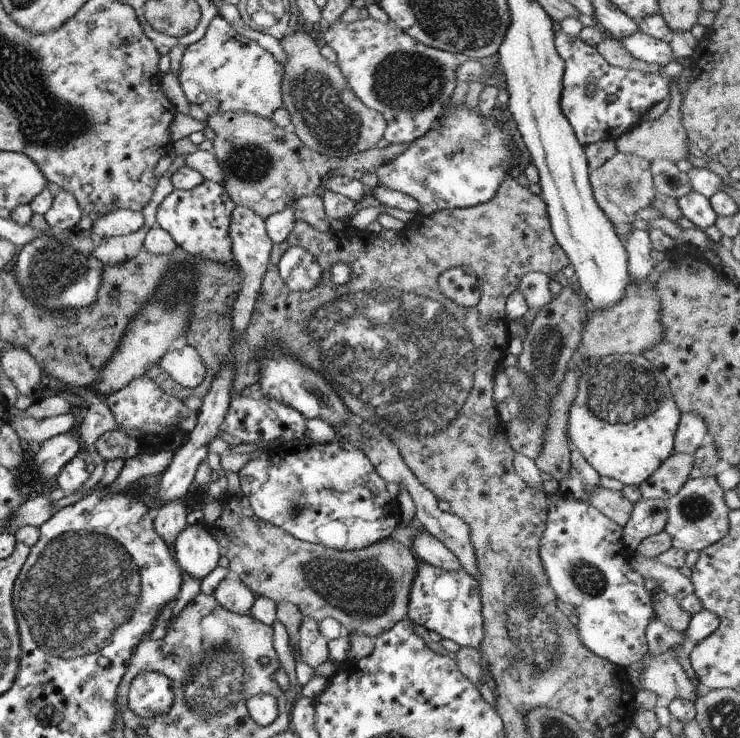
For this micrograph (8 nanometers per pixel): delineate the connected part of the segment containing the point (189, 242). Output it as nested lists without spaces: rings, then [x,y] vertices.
[[[204,180],[199,186],[186,191],[173,189],[158,205],[155,225],[171,236],[177,249],[231,267],[236,263],[231,252],[228,226],[234,208],[233,201],[221,184]]]

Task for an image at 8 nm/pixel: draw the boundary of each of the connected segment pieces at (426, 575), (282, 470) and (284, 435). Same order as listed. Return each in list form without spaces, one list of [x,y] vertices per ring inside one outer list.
[[[419,560],[416,561],[415,570],[408,594],[406,617],[415,625],[436,632],[441,638],[448,638],[460,647],[477,649],[483,638],[477,578],[467,574],[463,567],[444,571]]]
[[[335,440],[325,444],[313,443],[311,446],[307,446],[302,449],[290,449],[290,450],[269,450],[260,455],[255,455],[250,461],[247,461],[238,470],[238,481],[240,484],[240,496],[244,496],[249,502],[252,511],[256,517],[259,517],[263,522],[271,523],[280,529],[283,529],[287,534],[290,534],[293,538],[305,541],[311,544],[320,544],[324,547],[332,548],[338,551],[354,551],[362,549],[377,543],[380,540],[387,539],[389,534],[395,530],[400,524],[400,512],[396,497],[392,497],[387,493],[385,489],[386,481],[384,481],[373,468],[373,465],[367,457],[363,454],[363,451],[347,441]]]
[[[237,394],[228,404],[221,429],[225,434],[235,436],[242,443],[249,442],[249,444],[275,440],[276,438],[282,438],[283,441],[299,440],[306,431],[306,418],[298,410],[284,405],[277,399],[263,395],[257,395],[257,398],[253,398],[252,396],[244,397],[242,394]]]

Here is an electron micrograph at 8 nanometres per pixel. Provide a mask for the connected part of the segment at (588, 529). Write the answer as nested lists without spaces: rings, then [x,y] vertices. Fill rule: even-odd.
[[[557,493],[550,494],[546,497],[548,502],[548,509],[546,512],[545,528],[543,529],[539,544],[538,555],[541,564],[544,568],[544,573],[549,583],[549,586],[553,589],[557,599],[563,602],[569,602],[570,606],[575,609],[574,612],[577,616],[576,631],[580,641],[593,653],[605,660],[611,662],[611,664],[617,665],[621,670],[625,670],[629,665],[639,663],[644,655],[648,652],[648,645],[646,644],[645,631],[647,625],[656,618],[652,609],[651,592],[647,591],[643,587],[642,576],[636,573],[631,568],[628,560],[631,560],[633,554],[627,548],[623,546],[621,540],[622,526],[615,524],[610,518],[607,518],[604,514],[601,514],[596,508],[593,508],[587,501],[581,499],[572,499],[559,495]]]

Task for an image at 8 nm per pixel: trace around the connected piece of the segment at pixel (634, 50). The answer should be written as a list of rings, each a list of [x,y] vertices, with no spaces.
[[[639,30],[618,41],[633,58],[646,63],[655,63],[662,67],[673,60],[668,42],[653,38]]]

